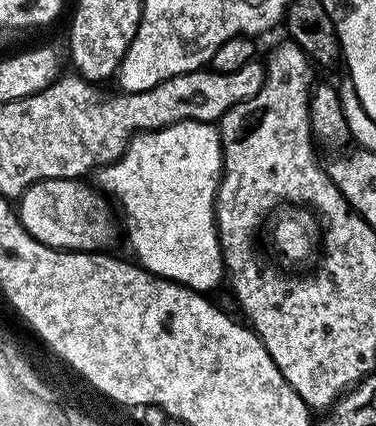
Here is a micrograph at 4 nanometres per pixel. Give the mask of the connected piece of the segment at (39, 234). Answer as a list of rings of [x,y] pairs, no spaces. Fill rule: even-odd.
[[[51,178],[35,182],[30,188],[26,188],[26,192],[18,199],[18,217],[22,228],[30,236],[34,236],[34,240],[55,250],[100,252],[108,248],[108,245],[116,238],[117,219],[116,222],[112,219],[112,210],[103,202],[105,199],[95,189],[92,191],[90,187],[83,186],[84,184],[83,181],[74,178]]]

